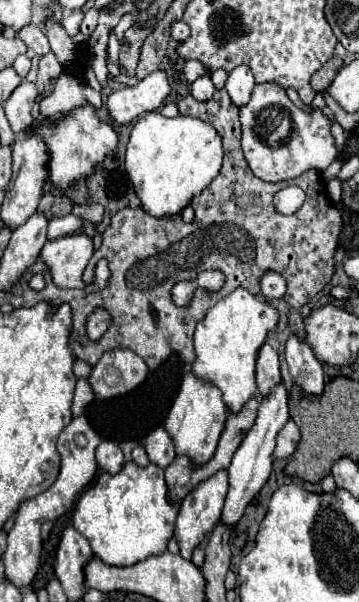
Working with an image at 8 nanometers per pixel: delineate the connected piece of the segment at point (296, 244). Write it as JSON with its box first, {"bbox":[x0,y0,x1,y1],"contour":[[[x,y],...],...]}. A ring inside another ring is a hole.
{"bbox":[25,88,341,370],"contour":[[[225,88],[217,90],[215,96],[207,102],[199,102],[195,100],[193,96],[185,96],[179,100],[179,114],[183,116],[195,116],[195,118],[201,118],[205,122],[211,122],[217,132],[221,134],[223,138],[223,148],[225,148],[225,158],[223,158],[223,168],[219,172],[219,176],[199,194],[193,198],[193,210],[195,210],[195,220],[191,224],[183,222],[179,214],[173,214],[173,216],[163,216],[163,218],[155,218],[155,216],[149,216],[141,206],[139,208],[123,208],[119,210],[113,218],[111,218],[111,224],[109,228],[103,232],[103,244],[99,250],[95,250],[91,262],[87,264],[85,268],[85,274],[83,274],[83,282],[85,284],[91,284],[95,280],[95,264],[101,260],[101,258],[107,258],[109,262],[109,270],[111,270],[111,276],[107,280],[107,286],[101,290],[101,292],[87,292],[85,288],[69,288],[69,290],[63,290],[63,288],[57,288],[53,284],[53,278],[51,274],[47,272],[47,264],[37,258],[35,264],[29,268],[29,272],[25,274],[25,278],[29,274],[43,274],[45,276],[45,290],[41,292],[41,300],[51,300],[55,304],[59,302],[67,302],[71,304],[73,308],[73,332],[71,332],[71,348],[73,348],[73,354],[75,358],[79,360],[85,360],[87,364],[95,366],[101,358],[103,352],[107,350],[113,350],[113,348],[131,348],[133,352],[137,352],[151,370],[155,370],[157,366],[161,366],[171,354],[179,354],[179,358],[183,358],[183,362],[187,364],[193,364],[195,360],[195,348],[193,348],[193,332],[195,332],[195,326],[205,318],[205,312],[217,304],[221,298],[225,298],[227,294],[231,294],[235,288],[243,286],[247,288],[251,294],[259,294],[259,280],[263,276],[263,272],[267,270],[275,270],[279,272],[285,280],[287,280],[287,294],[285,294],[285,302],[299,308],[299,306],[305,306],[315,294],[319,294],[333,278],[335,274],[335,266],[333,266],[333,258],[335,258],[335,250],[337,250],[337,240],[339,240],[339,234],[341,234],[341,212],[329,202],[327,198],[327,190],[325,190],[325,180],[321,176],[321,172],[317,170],[309,170],[309,172],[303,172],[299,178],[295,180],[287,180],[287,182],[277,182],[277,184],[269,184],[269,182],[263,182],[259,178],[253,176],[253,172],[249,170],[245,158],[243,158],[243,150],[241,150],[241,124],[239,124],[239,108],[231,102],[229,94]],[[291,184],[297,184],[299,188],[305,190],[307,194],[307,200],[305,204],[291,216],[283,216],[275,210],[275,204],[273,204],[273,196],[275,192],[279,192],[281,188],[287,188]],[[213,268],[219,268],[221,272],[225,272],[225,286],[221,288],[221,292],[215,292],[215,294],[203,294],[201,296],[201,288],[195,290],[191,302],[187,306],[177,306],[171,298],[171,288],[177,284],[177,282],[183,282],[183,280],[193,280],[197,278],[199,272],[203,270],[213,270]],[[89,304],[91,304],[91,310],[97,308],[97,306],[105,306],[109,308],[109,312],[113,314],[113,326],[105,332],[105,336],[99,340],[99,342],[91,342],[85,334],[85,320],[87,320],[87,314],[89,314]]]}

